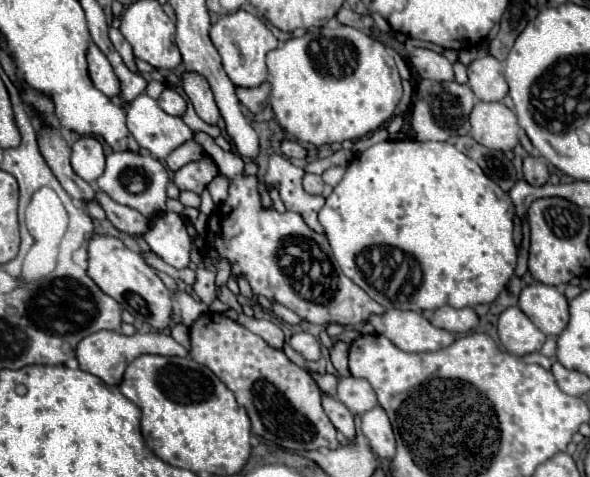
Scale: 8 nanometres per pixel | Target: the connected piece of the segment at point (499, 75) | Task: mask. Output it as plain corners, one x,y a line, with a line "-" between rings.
482,54
468,64
468,84
482,102
502,102
508,94
504,66
490,54

